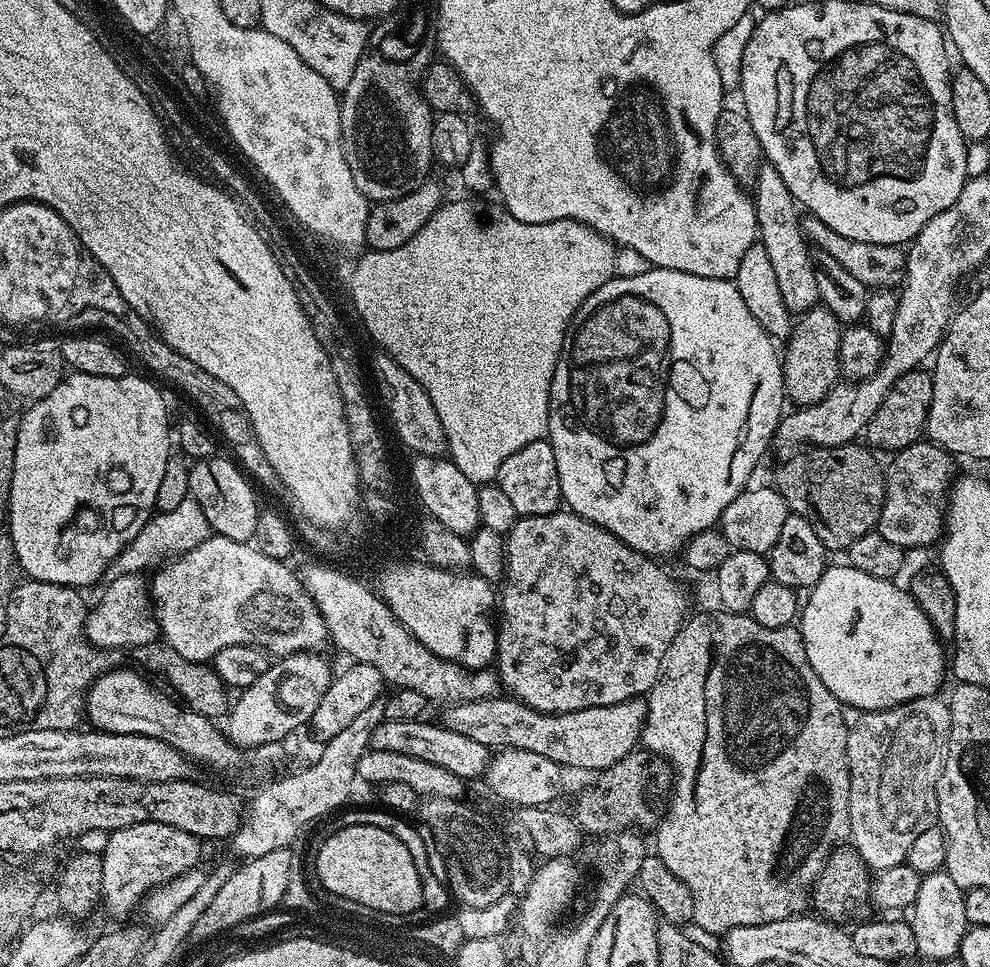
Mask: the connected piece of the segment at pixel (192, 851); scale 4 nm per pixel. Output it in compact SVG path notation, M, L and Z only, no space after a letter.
M142 822L107 833L102 847L102 904L112 916L124 916L139 905L154 888L170 882L175 876L197 867L200 861L201 841L174 826L162 822Z

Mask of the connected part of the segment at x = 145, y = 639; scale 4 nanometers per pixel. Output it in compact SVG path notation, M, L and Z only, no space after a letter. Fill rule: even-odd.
M135 572L134 574L122 574L121 576L111 577L107 582L108 585L104 588L104 593L100 596L100 601L97 602L96 605L91 605L88 608L88 616L84 619L84 636L86 637L89 644L92 645L93 648L114 648L117 650L123 650L123 648L137 648L137 650L143 650L148 647L150 644L157 643L158 640L158 620L155 615L152 616L148 613L148 592L150 596L150 588L144 585L145 577L141 575L141 573Z

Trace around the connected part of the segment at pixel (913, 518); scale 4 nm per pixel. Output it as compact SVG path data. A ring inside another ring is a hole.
M927 438L900 449L886 464L884 501L875 531L894 542L894 546L911 550L935 545L946 531L946 501L953 483L954 457L945 448L939 448Z

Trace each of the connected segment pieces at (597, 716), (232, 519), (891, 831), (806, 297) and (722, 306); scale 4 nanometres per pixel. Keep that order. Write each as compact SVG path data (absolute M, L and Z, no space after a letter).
M504 694L494 695L488 700L452 702L445 708L448 709L442 717L444 727L454 730L454 734L463 734L473 742L482 742L482 746L490 750L530 750L530 754L542 754L542 758L550 758L565 769L591 770L614 766L614 762L633 751L641 743L644 719L648 713L647 703L640 698L618 702L614 706L550 714L534 710Z
M217 454L208 456L205 460L191 461L188 469L190 474L188 494L191 499L198 502L198 506L202 506L202 514L206 514L206 522L210 522L215 535L246 544L256 535L262 505L256 501L257 489L253 481L245 475L235 459L225 456Z
M939 695L923 696L881 712L866 712L848 730L850 770L850 844L873 873L905 863L914 838L937 823L938 782L946 762L952 715L948 700Z
M764 162L760 166L754 185L754 203L758 240L763 244L766 254L770 254L774 278L778 278L778 290L782 290L782 302L786 302L786 310L793 314L810 311L820 304L816 277L818 269L813 253L808 253L810 244L804 237L801 209L790 194L790 186L782 182L782 174L778 174L778 170L774 170L770 163Z
M655 266L637 277L616 276L607 280L576 311L550 386L546 439L554 450L554 462L558 462L558 486L563 503L582 518L610 530L610 534L626 542L626 546L653 558L668 556L671 552L679 553L691 536L717 527L726 506L730 506L730 502L734 502L734 498L749 487L748 479L756 463L763 458L768 443L773 443L776 427L786 412L784 365L776 347L777 341L762 330L762 326L758 326L758 318L750 314L732 280L702 278L689 272Z

